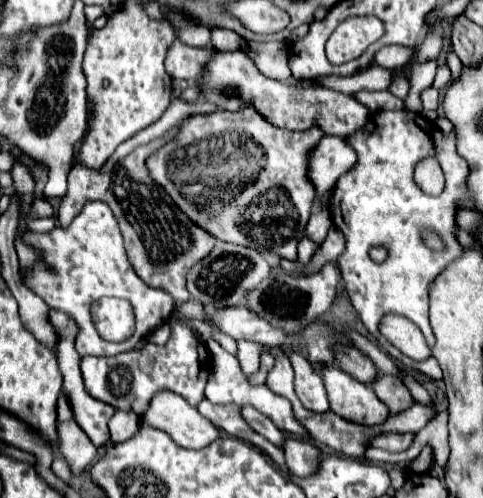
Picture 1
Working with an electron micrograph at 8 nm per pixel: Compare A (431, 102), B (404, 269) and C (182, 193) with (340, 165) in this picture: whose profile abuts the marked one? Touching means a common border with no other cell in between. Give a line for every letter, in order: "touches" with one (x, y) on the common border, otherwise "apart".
A: apart
B: touches (354, 165)
C: touches (306, 172)

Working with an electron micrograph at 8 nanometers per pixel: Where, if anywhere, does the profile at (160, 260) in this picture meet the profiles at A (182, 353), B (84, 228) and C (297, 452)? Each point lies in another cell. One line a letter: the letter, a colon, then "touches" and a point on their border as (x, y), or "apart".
A: apart
B: touches (123, 245)
C: apart

